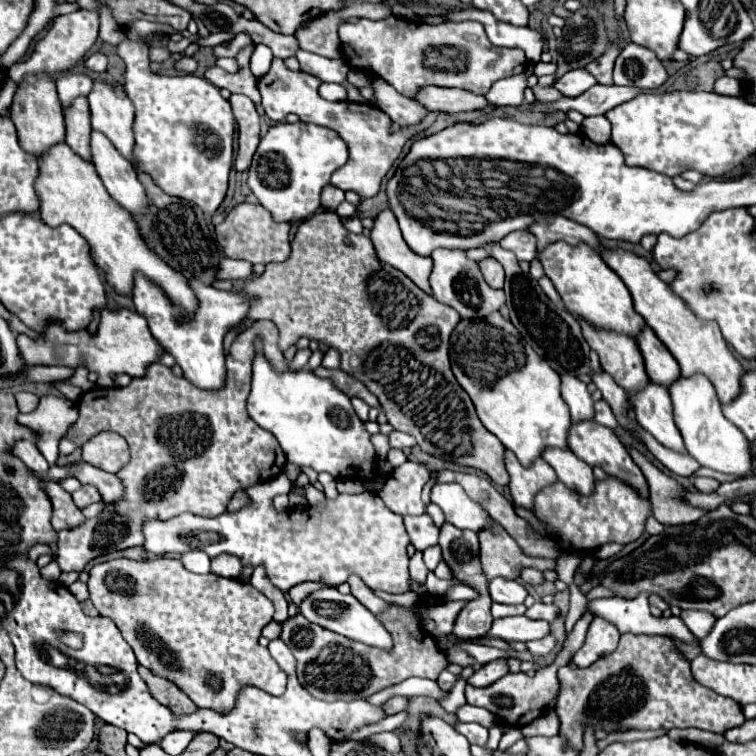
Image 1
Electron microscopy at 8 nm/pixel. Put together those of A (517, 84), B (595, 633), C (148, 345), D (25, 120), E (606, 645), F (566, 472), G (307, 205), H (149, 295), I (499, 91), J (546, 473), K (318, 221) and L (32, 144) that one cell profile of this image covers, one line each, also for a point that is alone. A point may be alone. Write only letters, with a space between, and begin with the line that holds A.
A I
B E
C
D L
F
G
H
J
K

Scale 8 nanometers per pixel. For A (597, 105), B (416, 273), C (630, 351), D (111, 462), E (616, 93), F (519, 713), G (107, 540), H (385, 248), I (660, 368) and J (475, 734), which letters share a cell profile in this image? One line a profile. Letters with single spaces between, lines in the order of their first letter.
A E
B H
C
D
F
G
I
J

